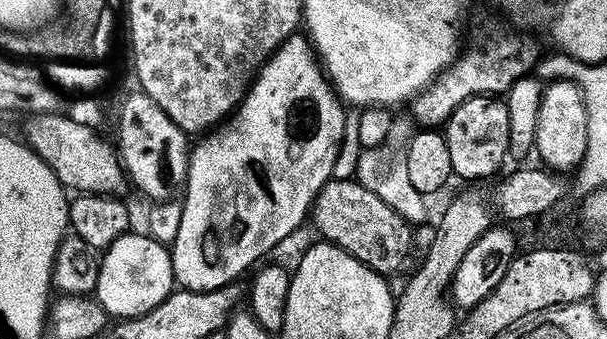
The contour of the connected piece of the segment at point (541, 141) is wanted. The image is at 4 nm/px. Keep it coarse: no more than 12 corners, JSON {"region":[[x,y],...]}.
{"region":[[570,79],[544,84],[534,152],[571,175],[585,159],[589,119]]}

